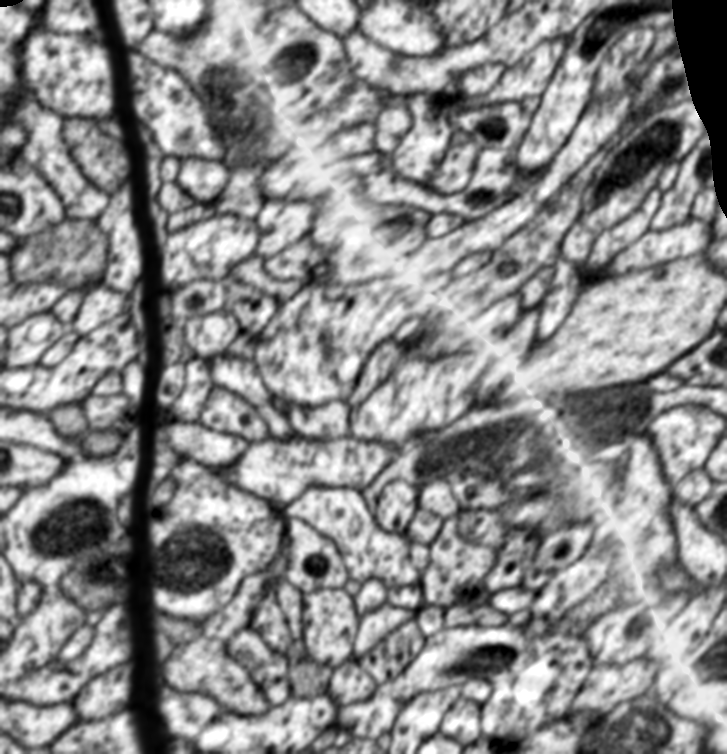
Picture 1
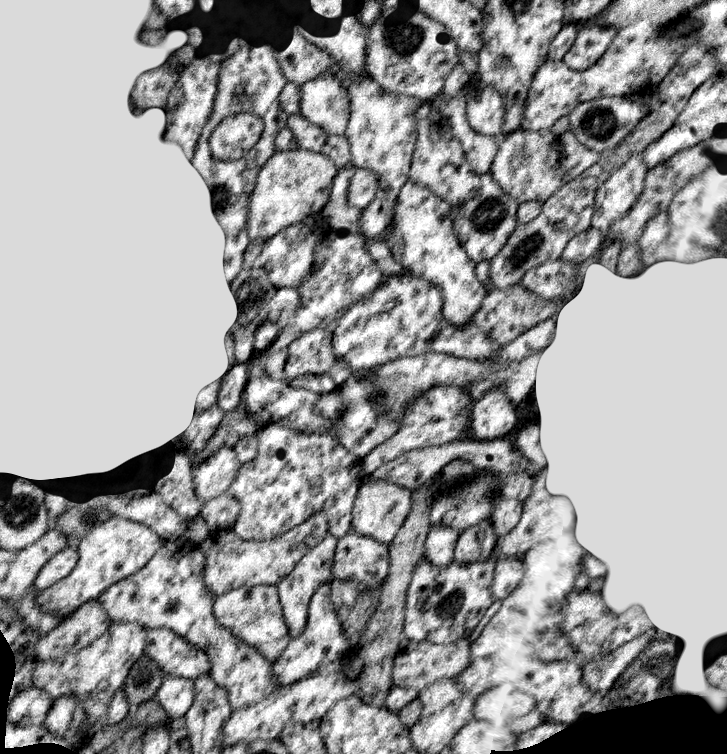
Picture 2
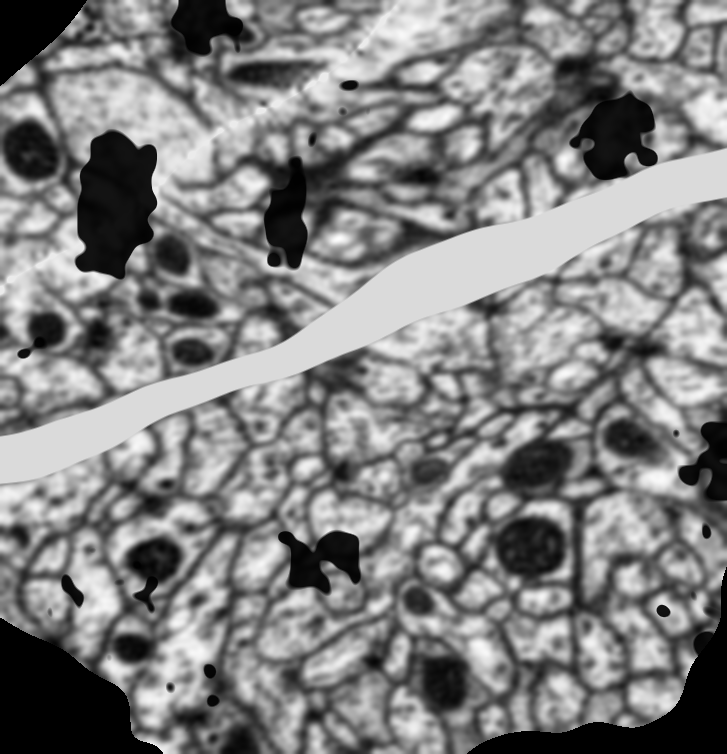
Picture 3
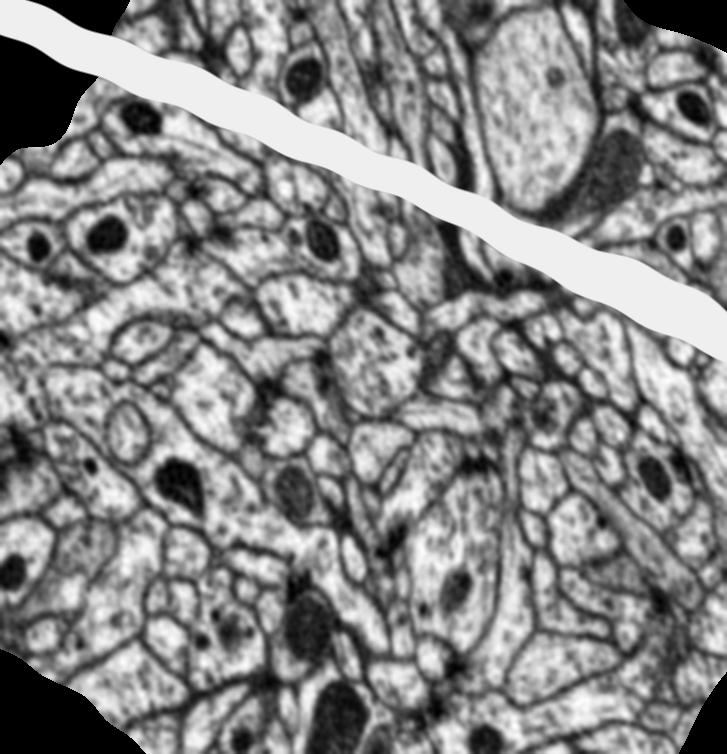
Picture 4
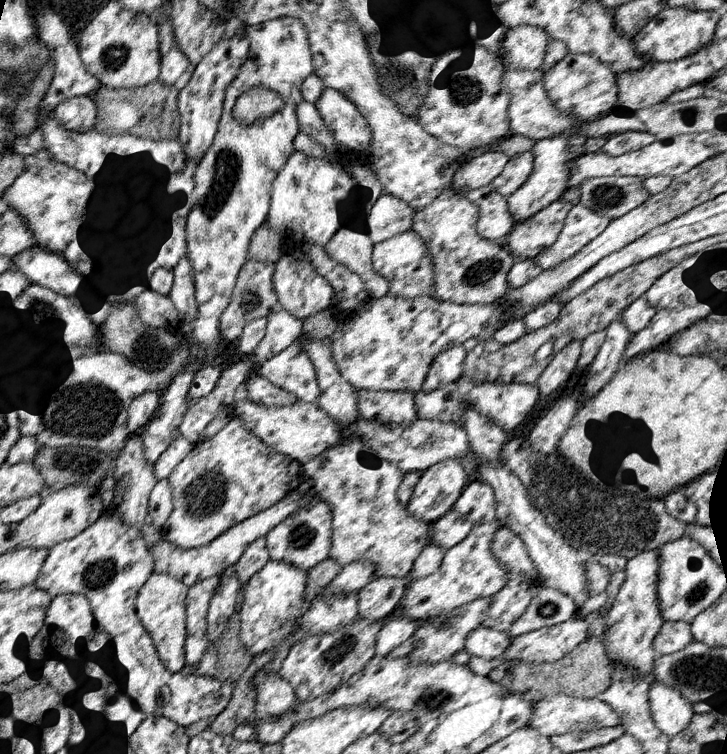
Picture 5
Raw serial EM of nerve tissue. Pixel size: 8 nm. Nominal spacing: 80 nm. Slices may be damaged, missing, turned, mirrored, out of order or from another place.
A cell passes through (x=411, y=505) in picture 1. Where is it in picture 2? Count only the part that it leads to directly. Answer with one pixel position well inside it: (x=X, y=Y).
(x=494, y=415)

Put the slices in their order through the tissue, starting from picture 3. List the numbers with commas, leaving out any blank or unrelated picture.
3, 2, 4, 5, 1

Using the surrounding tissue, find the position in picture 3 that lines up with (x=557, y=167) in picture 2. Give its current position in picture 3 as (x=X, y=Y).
(x=109, y=332)

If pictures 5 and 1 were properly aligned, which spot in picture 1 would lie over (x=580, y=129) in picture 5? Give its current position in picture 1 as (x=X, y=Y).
(x=436, y=72)

